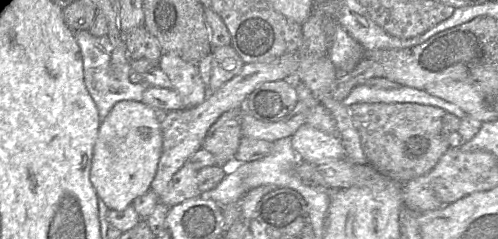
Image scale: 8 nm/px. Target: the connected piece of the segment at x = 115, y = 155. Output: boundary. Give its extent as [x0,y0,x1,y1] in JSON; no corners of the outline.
[90,101,162,210]

